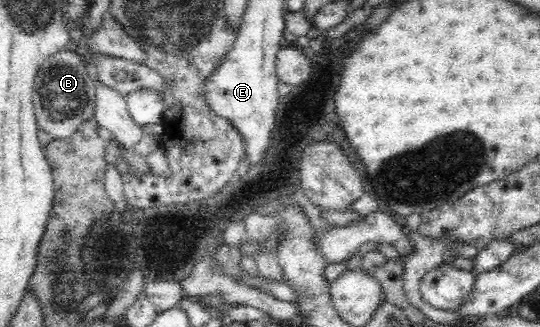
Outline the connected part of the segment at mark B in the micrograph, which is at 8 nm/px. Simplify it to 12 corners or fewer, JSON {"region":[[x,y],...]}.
{"region":[[79,51],[35,77],[38,128],[58,141],[94,119],[96,85]]}

